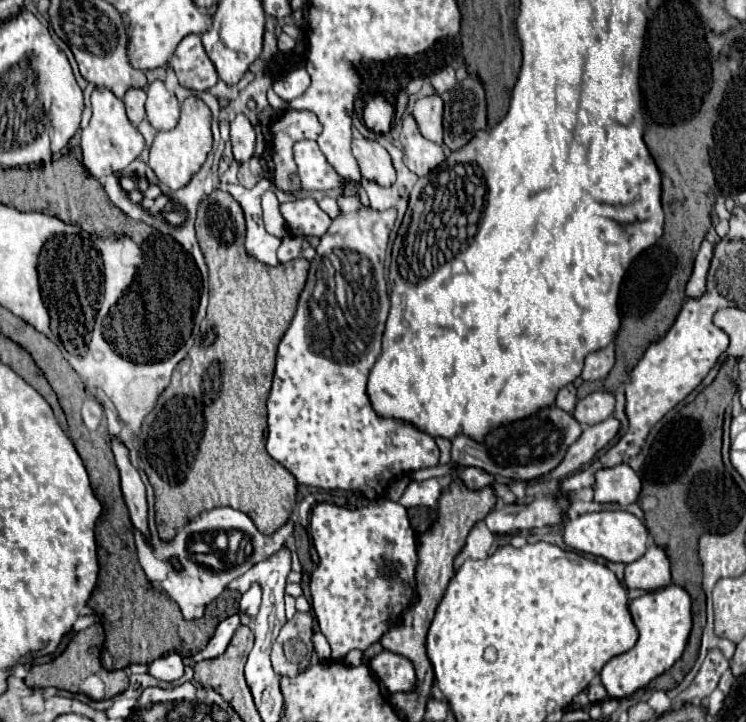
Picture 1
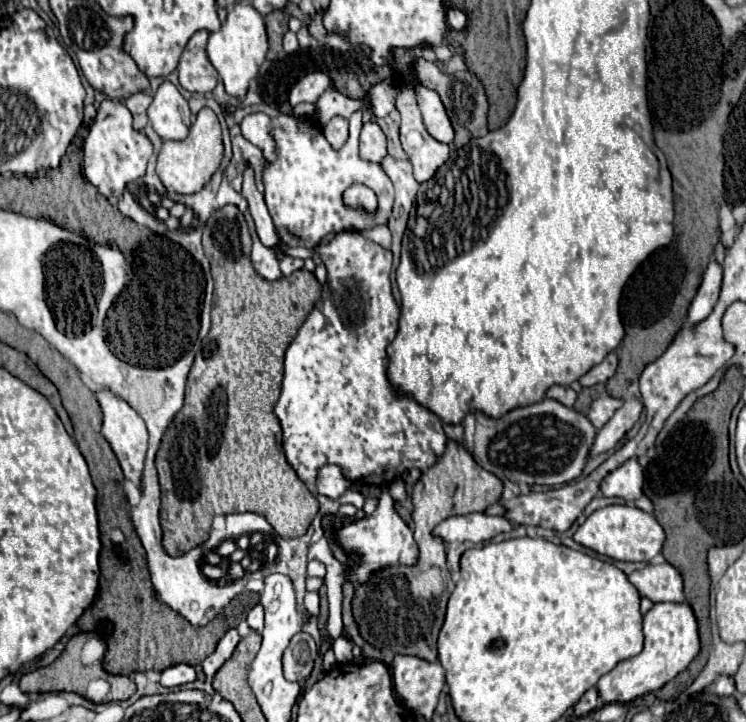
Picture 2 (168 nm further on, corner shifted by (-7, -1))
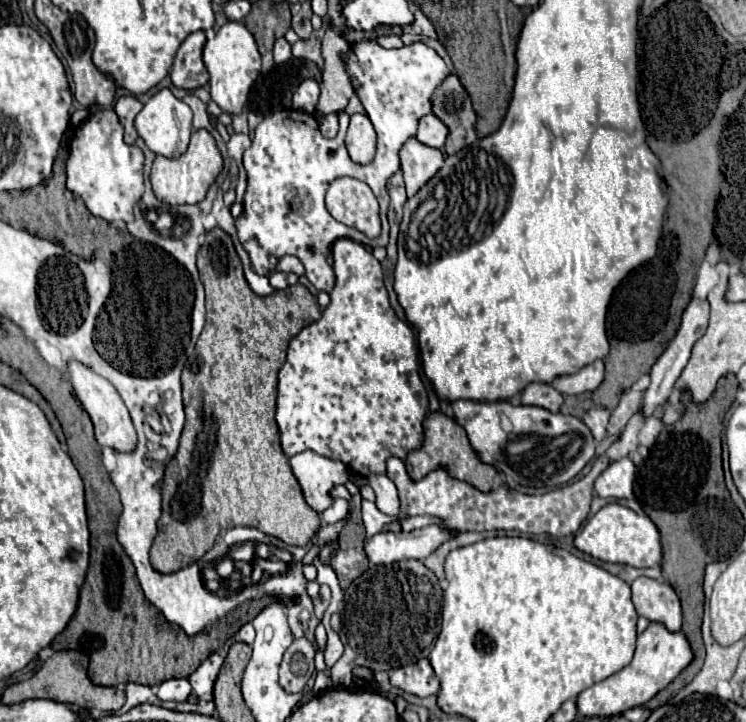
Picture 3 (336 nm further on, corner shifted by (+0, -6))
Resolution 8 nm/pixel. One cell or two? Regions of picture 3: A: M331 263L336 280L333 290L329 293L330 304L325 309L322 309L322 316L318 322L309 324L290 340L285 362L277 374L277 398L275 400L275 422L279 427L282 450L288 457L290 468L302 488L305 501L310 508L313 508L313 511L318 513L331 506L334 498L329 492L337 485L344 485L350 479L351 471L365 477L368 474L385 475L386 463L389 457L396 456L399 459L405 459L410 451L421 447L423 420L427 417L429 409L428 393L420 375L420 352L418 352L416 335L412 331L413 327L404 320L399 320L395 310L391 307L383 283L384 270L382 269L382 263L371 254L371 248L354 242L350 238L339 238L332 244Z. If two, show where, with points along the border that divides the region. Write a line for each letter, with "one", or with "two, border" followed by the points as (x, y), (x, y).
A: two, border (288, 457), (298, 451), (312, 449), (326, 457), (339, 459), (351, 470)

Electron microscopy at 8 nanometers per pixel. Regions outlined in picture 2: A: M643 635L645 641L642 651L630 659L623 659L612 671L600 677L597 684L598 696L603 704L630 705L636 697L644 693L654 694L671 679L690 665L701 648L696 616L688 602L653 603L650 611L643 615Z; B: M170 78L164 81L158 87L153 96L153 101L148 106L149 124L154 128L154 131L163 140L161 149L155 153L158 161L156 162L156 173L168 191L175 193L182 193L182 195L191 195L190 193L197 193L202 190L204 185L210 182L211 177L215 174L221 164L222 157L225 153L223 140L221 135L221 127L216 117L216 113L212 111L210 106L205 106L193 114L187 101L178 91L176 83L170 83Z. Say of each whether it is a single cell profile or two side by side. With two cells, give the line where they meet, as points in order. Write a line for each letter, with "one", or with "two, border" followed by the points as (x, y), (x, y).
A: one
B: two, border (194, 114), (187, 134), (183, 138), (163, 141)

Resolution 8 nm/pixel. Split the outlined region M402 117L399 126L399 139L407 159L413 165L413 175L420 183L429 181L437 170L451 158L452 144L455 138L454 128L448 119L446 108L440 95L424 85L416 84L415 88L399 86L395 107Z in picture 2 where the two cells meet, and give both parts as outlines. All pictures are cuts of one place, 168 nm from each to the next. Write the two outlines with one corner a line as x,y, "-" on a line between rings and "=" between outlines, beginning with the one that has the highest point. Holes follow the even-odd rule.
419,83
415,86
415,93
424,126
430,136
440,143
452,146
455,132
450,119
448,119
446,108
440,100
440,95
433,89
428,89
=
399,86
399,92
396,98
395,107
402,117
399,126
399,139
402,142
403,150
406,152
407,159
413,165
413,175
420,183
429,181
437,174
437,170
451,158
452,147
449,144
440,143
430,136
426,126
424,126
423,117
418,107
415,88

